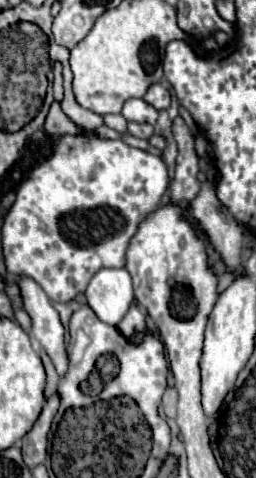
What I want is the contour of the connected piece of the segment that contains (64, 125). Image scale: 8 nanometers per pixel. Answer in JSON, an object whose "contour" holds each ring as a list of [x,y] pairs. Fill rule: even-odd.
{"contour":[[[52,102],[42,130],[48,132],[48,134],[56,134],[56,136],[60,136],[60,134],[76,134],[76,132],[80,134],[82,132],[82,130],[78,130],[78,126],[74,126],[70,122],[70,118],[66,118],[66,114],[60,110],[58,102]]]}

